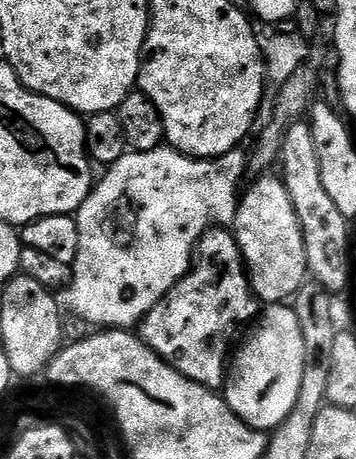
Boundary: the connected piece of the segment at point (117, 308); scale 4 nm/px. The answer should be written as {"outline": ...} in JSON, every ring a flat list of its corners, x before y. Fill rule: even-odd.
{"outline":[[161,146,155,148,154,150,146,150,145,152,134,152,127,151,124,153,122,158,118,158,118,162,114,162,113,164,107,165,104,177,97,179,92,186,92,193,88,195,86,198,86,202,82,202,82,206,76,213,74,213,76,217,76,225,78,226,78,254,74,258,74,262,71,264,71,280,68,281,66,285,66,293,68,292,68,308,73,312,76,316,81,316,82,319,85,320,88,324,96,324,92,326,99,326,104,330,111,330,114,328,122,328,125,330,131,329,133,326,139,325,140,321,143,320,146,313,154,308,154,306,158,306,158,302,162,302,162,298,166,298,166,294,170,294,170,290,172,287,180,281,183,276,192,268,192,254,196,250,196,243,200,241,200,236,206,232,208,232,209,228,213,226,228,226,235,221,236,218,236,205,238,203,238,191,236,192,236,187,240,184,240,179,243,176,246,176,246,169,248,166,248,161,250,159,249,153,245,151,243,147,238,147,234,149,233,152,227,152,226,154,222,154,221,156,214,156,210,160,199,160,197,156,186,156,182,152,176,151,175,148,171,146]]}

